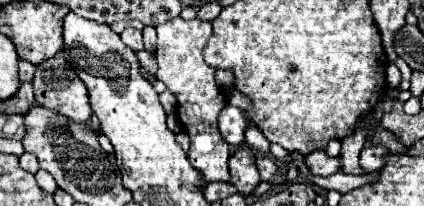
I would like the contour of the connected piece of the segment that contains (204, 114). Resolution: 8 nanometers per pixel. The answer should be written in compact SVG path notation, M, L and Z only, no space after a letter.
M182 17L168 19L156 27L158 31L158 47L156 47L156 61L158 71L156 77L176 95L178 99L178 121L182 123L184 131L190 135L190 163L202 173L204 181L230 181L228 173L228 157L230 145L222 139L218 131L218 113L226 105L226 97L214 83L214 69L204 63L202 49L206 47L212 35L212 23L190 19L184 21Z

